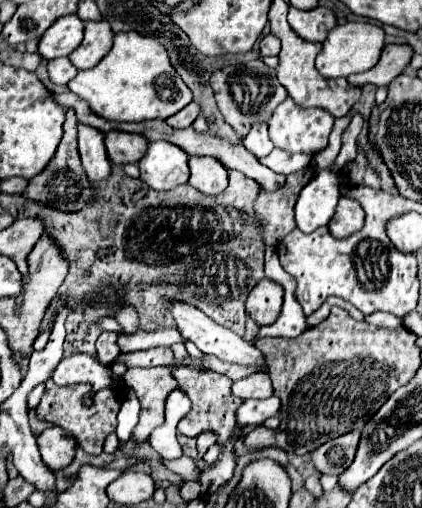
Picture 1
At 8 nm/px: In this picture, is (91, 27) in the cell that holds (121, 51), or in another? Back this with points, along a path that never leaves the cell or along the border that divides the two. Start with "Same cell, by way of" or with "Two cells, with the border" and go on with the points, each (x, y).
Two cells, with the border (79, 71), (93, 68), (102, 61), (102, 58), (112, 49), (115, 33)

